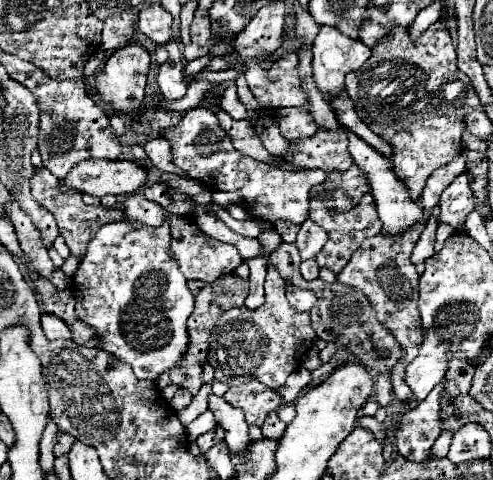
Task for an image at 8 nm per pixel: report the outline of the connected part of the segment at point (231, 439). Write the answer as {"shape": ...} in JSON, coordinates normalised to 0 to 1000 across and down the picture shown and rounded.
{"shape":[[[426,821],[422,842],[426,842],[422,850],[434,858],[442,883],[458,900],[454,921],[462,925],[462,933],[479,950],[479,958],[487,958],[495,967],[499,963],[499,942],[507,933],[507,908],[503,908],[503,883],[491,867],[491,854],[471,850],[458,833],[450,833],[438,821]]]}

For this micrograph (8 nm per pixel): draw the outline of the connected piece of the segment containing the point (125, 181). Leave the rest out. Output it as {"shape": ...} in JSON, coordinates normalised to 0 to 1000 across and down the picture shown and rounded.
{"shape":[[[170,333],[142,354],[126,388],[187,408],[268,404],[296,383],[296,371],[300,350],[268,333]]]}

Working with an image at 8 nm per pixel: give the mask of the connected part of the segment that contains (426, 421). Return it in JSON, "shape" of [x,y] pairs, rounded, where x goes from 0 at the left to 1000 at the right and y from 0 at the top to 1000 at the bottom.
{"shape":[[[884,800],[884,808],[868,821],[860,838],[852,838],[840,854],[815,863],[811,883],[803,896],[803,938],[815,950],[828,950],[828,958],[860,958],[872,942],[880,917],[897,900],[892,879],[892,825],[897,825],[901,800]]]}

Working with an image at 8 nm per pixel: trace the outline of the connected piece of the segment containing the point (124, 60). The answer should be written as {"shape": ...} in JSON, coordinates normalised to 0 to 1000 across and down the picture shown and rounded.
{"shape":[[[260,92],[256,100],[243,100],[219,121],[211,142],[195,154],[195,171],[191,171],[195,204],[203,204],[211,221],[219,221],[223,229],[239,238],[264,238],[264,233],[284,229],[288,208],[292,208],[292,179],[296,179],[300,146],[304,146],[304,117],[292,96]]]}

